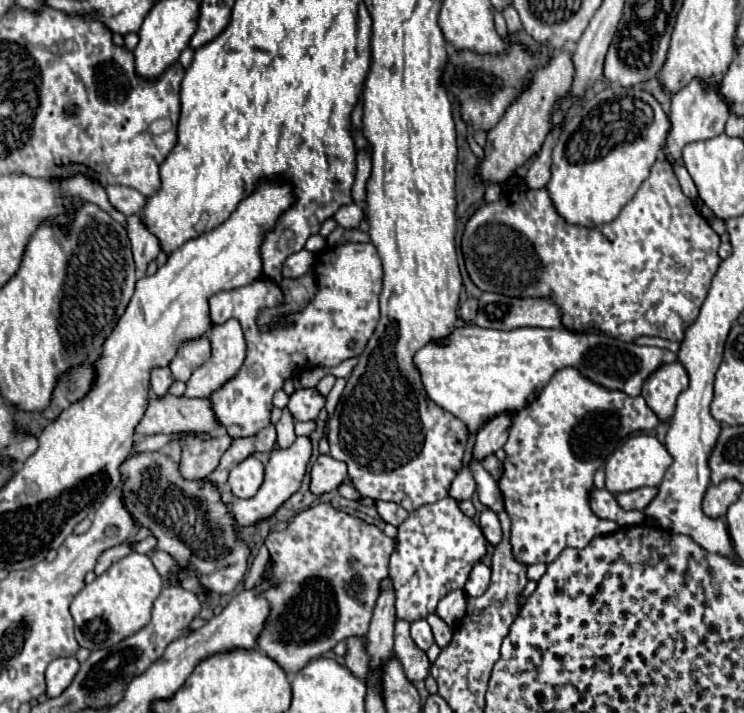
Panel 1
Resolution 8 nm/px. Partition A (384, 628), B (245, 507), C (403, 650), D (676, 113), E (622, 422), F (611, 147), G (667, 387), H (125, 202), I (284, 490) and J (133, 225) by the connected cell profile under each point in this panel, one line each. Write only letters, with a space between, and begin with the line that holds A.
A
B I
C
D
E
F
G
H
J

